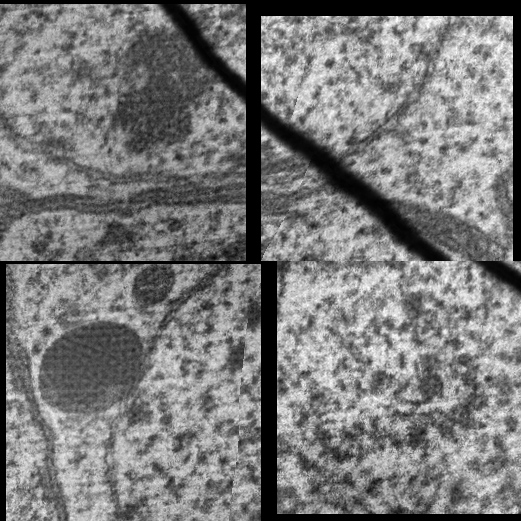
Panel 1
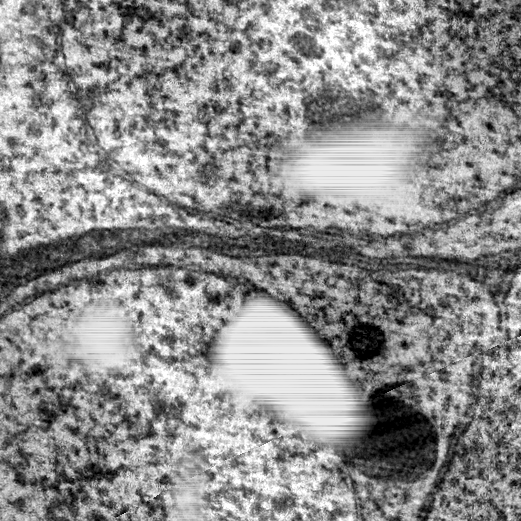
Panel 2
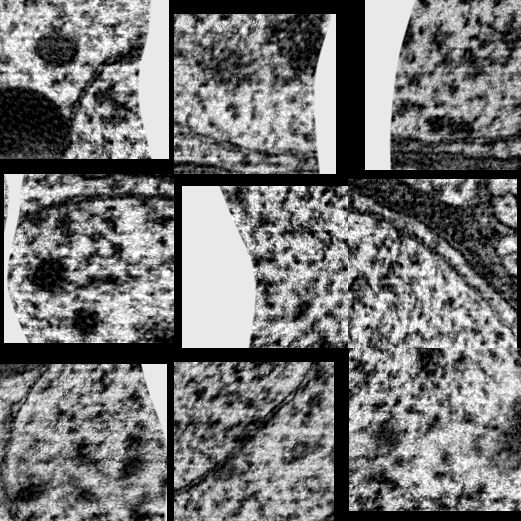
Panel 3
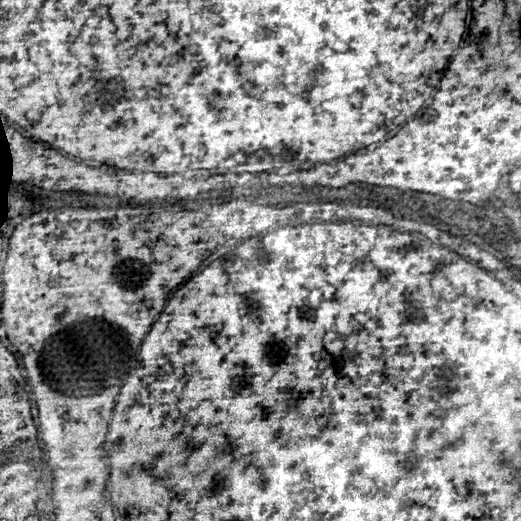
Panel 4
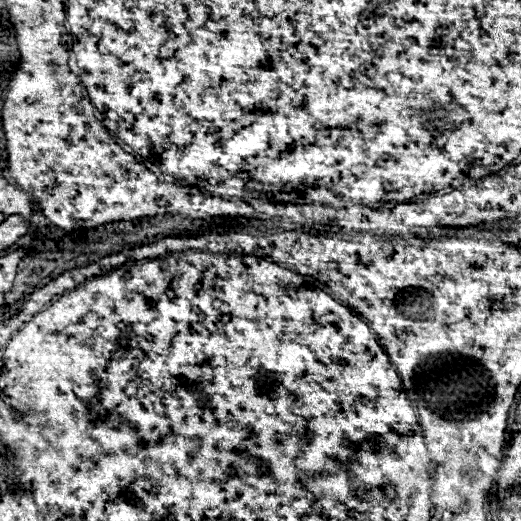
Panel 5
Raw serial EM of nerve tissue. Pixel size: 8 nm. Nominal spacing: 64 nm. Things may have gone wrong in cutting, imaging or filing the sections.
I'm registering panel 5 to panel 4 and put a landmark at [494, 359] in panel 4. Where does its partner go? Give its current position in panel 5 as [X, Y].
[44, 389]

